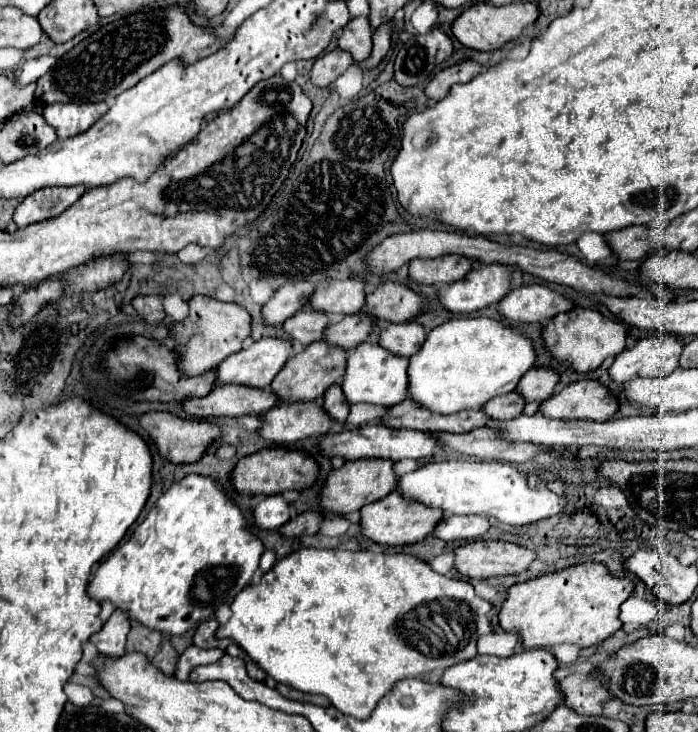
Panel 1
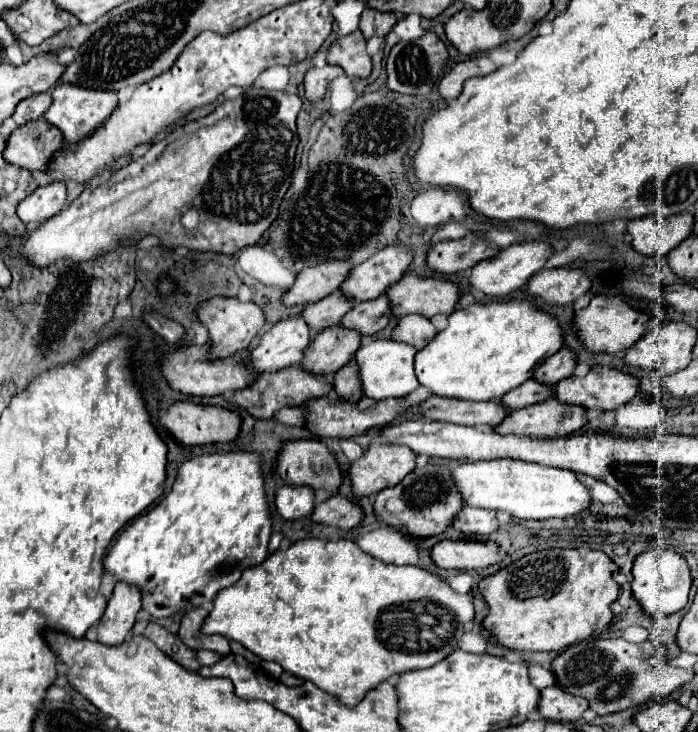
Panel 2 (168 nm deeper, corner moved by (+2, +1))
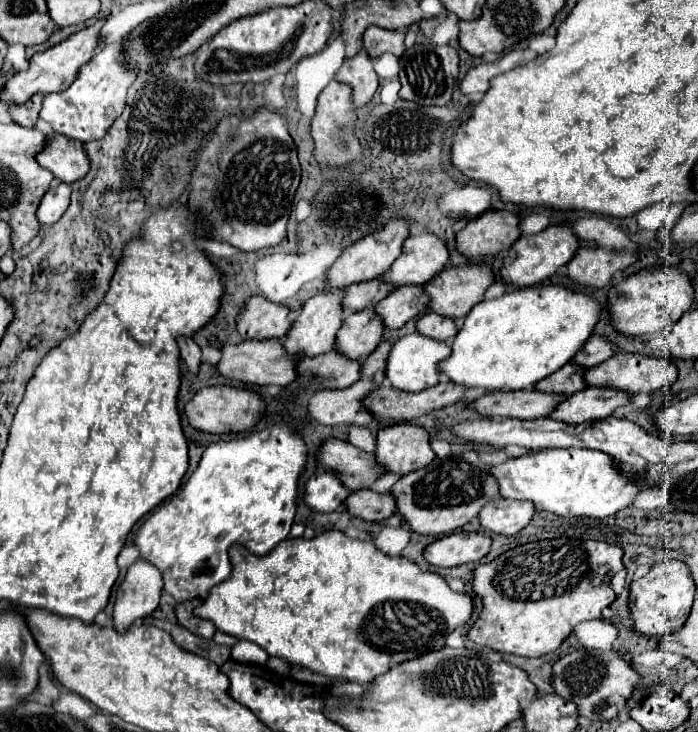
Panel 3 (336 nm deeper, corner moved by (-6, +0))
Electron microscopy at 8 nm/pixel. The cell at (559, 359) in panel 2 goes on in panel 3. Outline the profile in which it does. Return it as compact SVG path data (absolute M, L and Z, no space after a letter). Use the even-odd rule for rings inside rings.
M592 335L592 337L584 343L582 351L578 351L578 353L574 355L572 363L580 365L580 367L584 367L584 369L590 369L590 367L594 367L594 365L598 365L598 363L610 359L612 355L614 355L612 345L610 345L606 339L598 337L598 335Z

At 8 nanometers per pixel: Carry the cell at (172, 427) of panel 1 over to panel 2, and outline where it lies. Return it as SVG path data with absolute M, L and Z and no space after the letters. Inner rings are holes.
M176 402L168 410L160 412L160 426L170 430L172 436L184 444L184 446L200 446L200 444L212 444L212 442L230 442L240 432L242 418L226 408L220 406L206 406L206 404L194 404L194 402Z

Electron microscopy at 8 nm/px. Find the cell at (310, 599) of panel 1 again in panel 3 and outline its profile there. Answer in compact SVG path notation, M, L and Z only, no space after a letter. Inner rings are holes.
M324 531L324 533L320 533L320 535L316 535L308 541L306 539L286 539L276 549L272 549L266 557L256 557L256 555L248 553L242 545L234 545L230 549L230 559L232 559L232 565L234 565L230 579L216 585L210 591L208 599L200 607L196 607L196 617L210 619L216 625L216 629L222 631L222 633L234 635L236 639L256 643L258 647L262 647L272 657L280 657L280 659L288 661L290 665L300 665L304 669L310 669L318 675L330 677L330 679L356 681L360 685L370 685L378 675L384 675L394 663L398 665L398 663L422 657L428 651L444 649L446 633L454 631L460 625L466 625L472 617L472 597L470 595L452 591L442 577L438 577L436 573L430 573L430 571L420 571L420 567L416 563L408 561L406 557L388 557L382 551L378 551L372 541L352 539L352 537L344 535L342 531Z

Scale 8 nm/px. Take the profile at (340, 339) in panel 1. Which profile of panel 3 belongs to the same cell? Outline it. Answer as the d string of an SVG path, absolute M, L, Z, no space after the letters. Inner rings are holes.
M422 285L400 287L400 289L394 289L392 295L376 303L374 311L380 315L384 327L400 329L404 327L406 321L420 315L426 309L426 303L428 303L428 295L424 293Z

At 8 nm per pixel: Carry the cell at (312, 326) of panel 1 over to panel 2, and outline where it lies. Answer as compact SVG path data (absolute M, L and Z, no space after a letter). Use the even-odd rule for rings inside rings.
M330 294L316 304L308 304L302 312L302 318L312 326L314 332L320 332L328 326L340 324L342 316L352 308L352 298L344 298L338 294Z

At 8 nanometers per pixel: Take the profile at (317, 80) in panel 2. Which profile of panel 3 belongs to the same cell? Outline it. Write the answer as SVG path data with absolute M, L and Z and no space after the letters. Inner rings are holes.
M332 81L324 91L318 95L316 113L312 117L312 137L316 143L316 161L328 163L328 165L346 165L362 155L362 147L358 139L354 137L352 125L354 125L354 107L350 103L350 87L346 83Z

